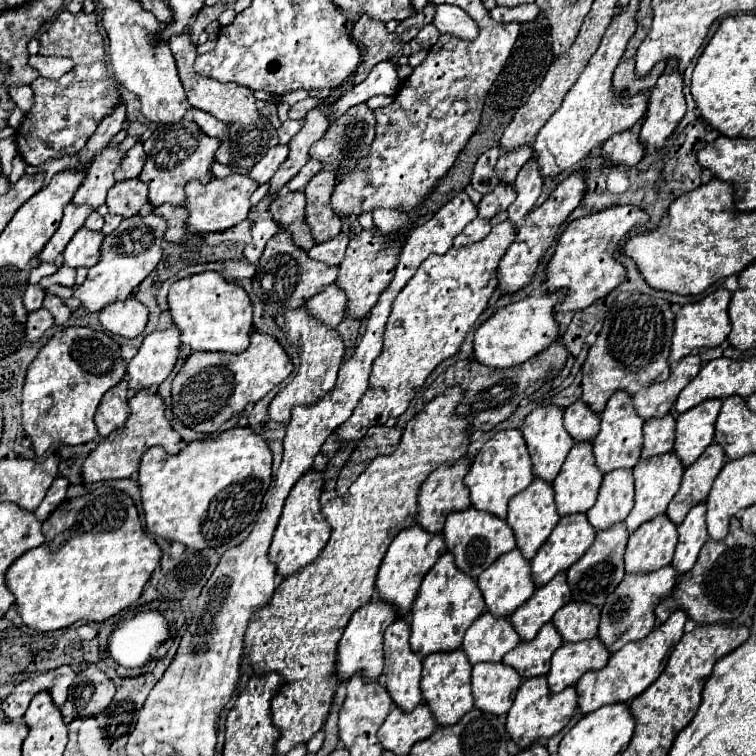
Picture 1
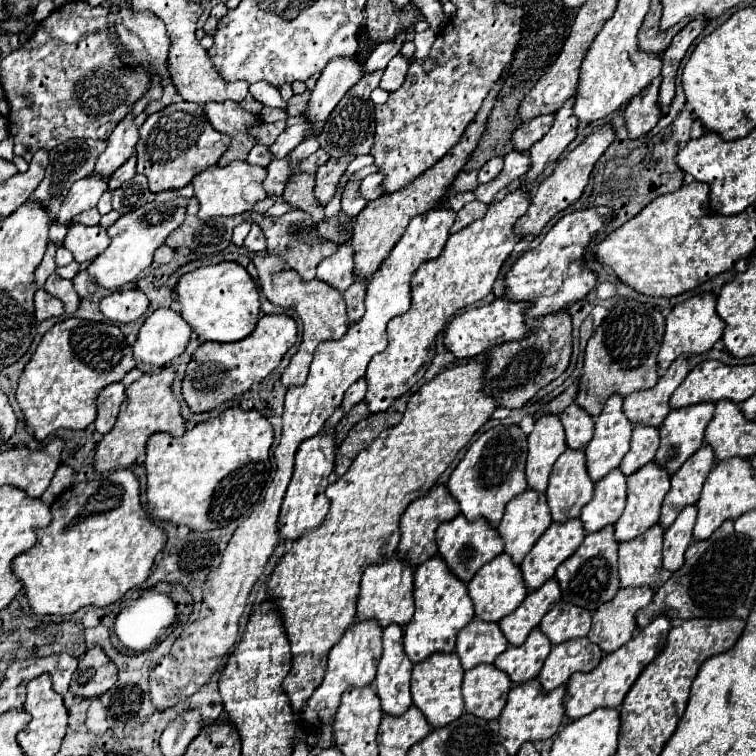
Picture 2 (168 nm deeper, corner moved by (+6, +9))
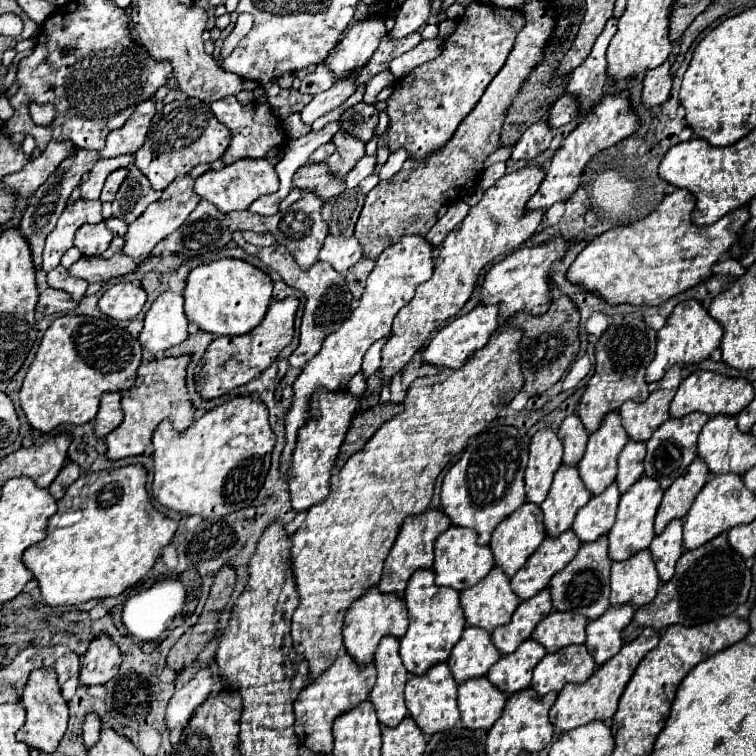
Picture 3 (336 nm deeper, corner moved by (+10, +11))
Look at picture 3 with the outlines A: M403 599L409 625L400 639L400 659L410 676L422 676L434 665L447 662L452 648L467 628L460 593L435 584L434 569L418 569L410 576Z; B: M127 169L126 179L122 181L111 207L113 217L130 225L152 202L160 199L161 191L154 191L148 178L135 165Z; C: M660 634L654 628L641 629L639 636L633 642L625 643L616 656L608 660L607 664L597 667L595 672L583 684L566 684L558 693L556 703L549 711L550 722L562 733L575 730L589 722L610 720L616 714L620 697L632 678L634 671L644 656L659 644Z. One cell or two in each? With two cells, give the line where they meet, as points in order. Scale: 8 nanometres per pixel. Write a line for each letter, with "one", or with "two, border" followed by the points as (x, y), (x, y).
A: one
B: one
C: one

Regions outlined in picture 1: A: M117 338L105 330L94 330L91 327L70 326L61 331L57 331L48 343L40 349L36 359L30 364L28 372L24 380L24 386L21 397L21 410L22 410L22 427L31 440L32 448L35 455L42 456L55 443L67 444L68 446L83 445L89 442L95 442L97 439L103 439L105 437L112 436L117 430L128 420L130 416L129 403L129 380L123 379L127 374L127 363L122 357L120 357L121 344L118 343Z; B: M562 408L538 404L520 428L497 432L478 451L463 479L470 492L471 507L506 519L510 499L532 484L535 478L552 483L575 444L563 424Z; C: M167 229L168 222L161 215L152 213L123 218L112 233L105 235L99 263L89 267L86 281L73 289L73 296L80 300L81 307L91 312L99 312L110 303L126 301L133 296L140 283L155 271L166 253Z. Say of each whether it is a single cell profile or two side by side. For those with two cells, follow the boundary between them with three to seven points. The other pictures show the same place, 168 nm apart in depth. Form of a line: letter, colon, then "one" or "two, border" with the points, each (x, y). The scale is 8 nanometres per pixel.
A: two, border (122, 377), (101, 397), (95, 409), (94, 423), (100, 438)
B: two, border (521, 429), (520, 432), (530, 456), (531, 472), (534, 478)
C: one

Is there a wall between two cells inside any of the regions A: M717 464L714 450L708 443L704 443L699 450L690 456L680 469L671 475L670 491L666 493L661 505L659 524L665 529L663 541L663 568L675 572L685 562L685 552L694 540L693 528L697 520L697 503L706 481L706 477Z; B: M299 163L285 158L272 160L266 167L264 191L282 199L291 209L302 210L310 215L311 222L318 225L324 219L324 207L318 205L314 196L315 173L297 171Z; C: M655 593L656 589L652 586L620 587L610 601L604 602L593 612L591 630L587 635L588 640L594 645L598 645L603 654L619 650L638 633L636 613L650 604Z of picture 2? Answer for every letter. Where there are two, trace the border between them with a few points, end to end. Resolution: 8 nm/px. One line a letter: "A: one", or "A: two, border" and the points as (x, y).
A: two, border (696, 505), (686, 505), (666, 529)
B: two, border (296, 170), (289, 177), (279, 196)
C: one

